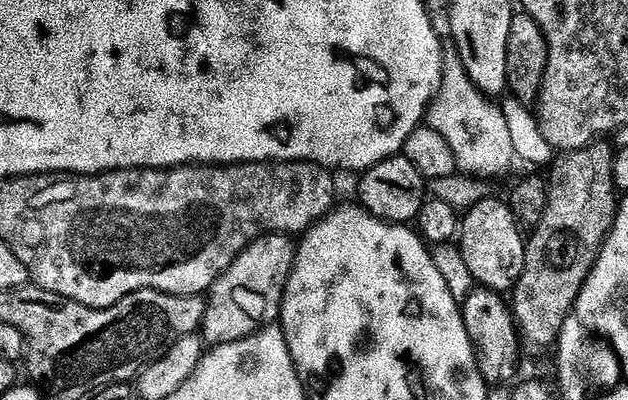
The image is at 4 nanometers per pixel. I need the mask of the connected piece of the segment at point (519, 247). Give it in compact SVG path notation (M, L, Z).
M483 198L478 203L471 204L461 217L460 247L464 262L470 271L471 281L483 288L491 288L499 294L506 294L518 285L520 274L524 274L526 240L509 203L505 199L490 199Z

